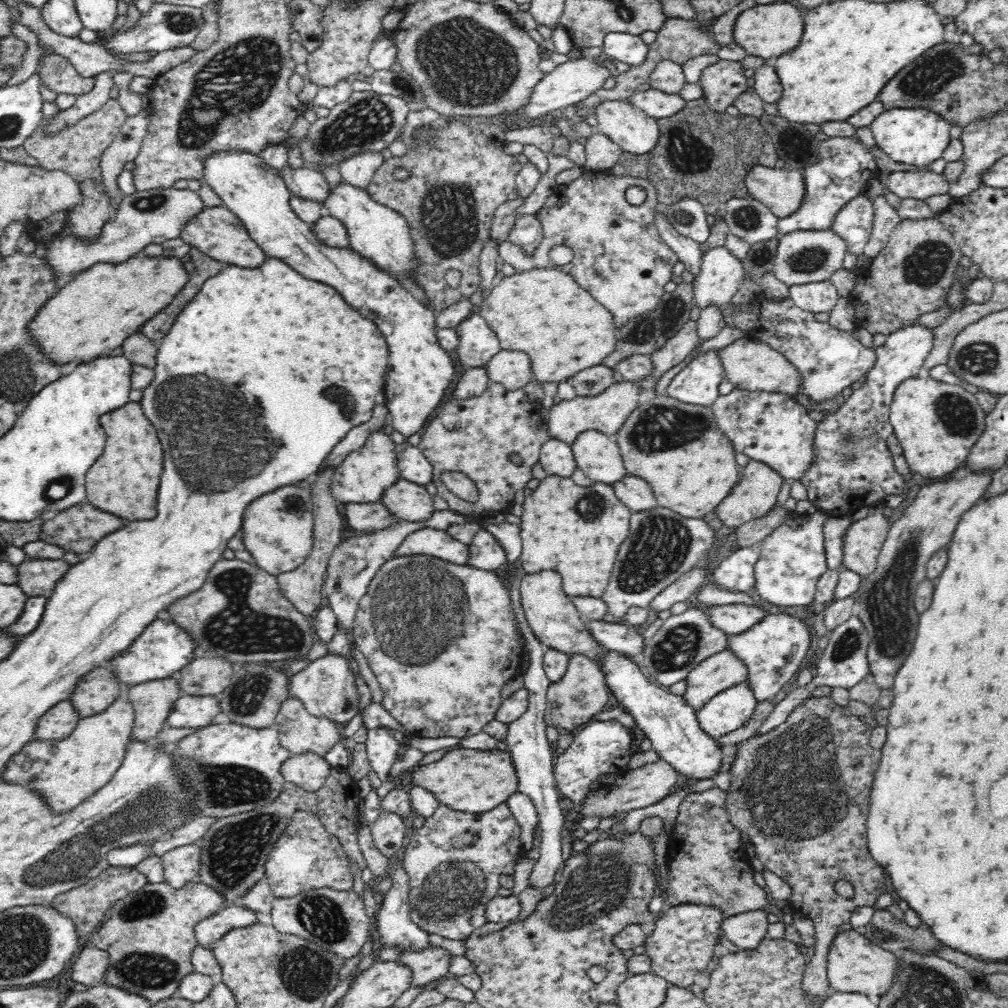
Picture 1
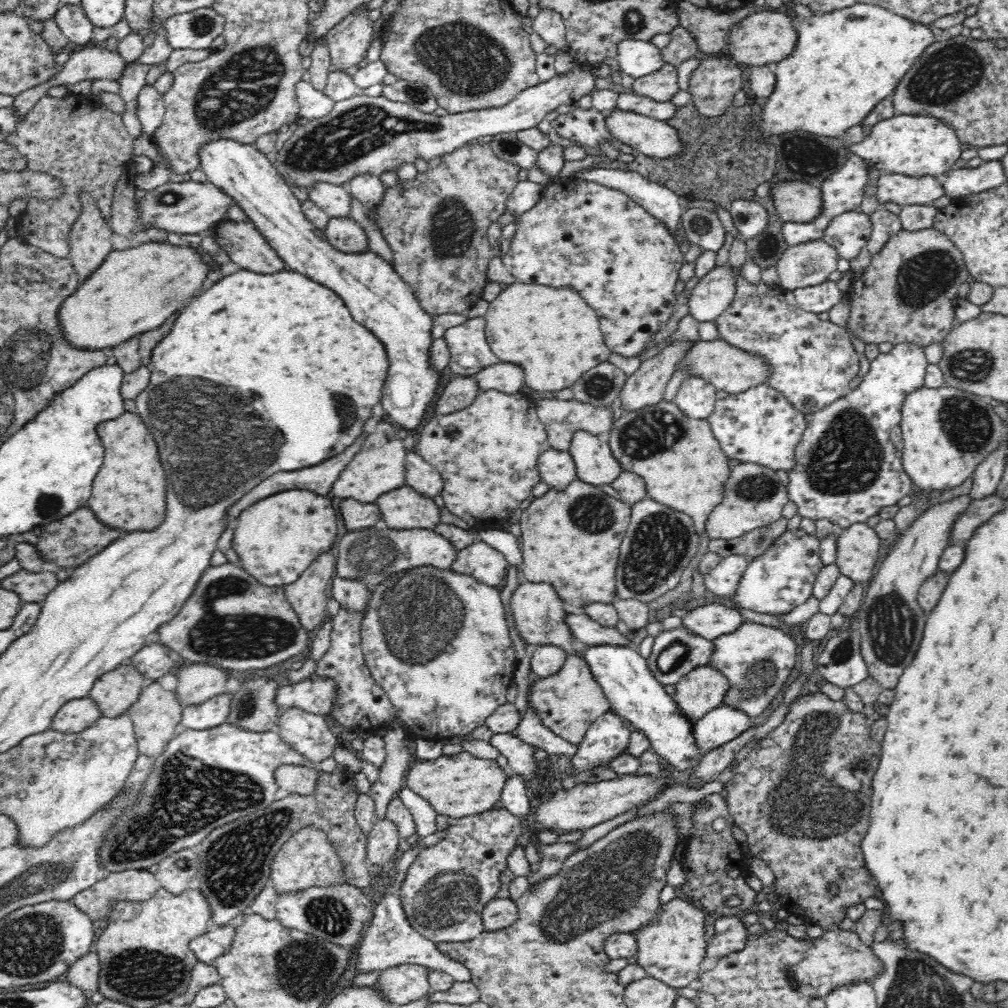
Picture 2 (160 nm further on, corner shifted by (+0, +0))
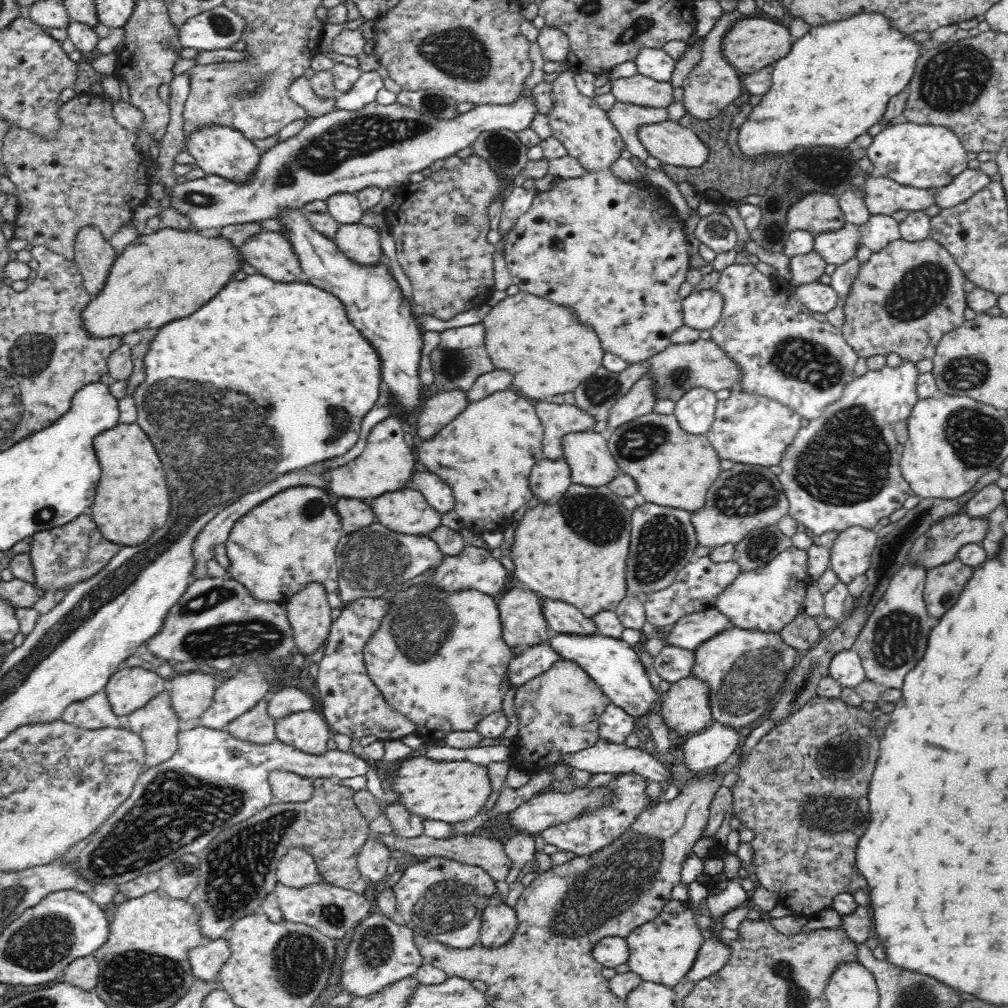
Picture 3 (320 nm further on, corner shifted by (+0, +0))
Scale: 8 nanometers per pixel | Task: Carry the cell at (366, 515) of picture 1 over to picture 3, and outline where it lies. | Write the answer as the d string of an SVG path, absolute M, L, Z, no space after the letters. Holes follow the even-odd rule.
M338 498L336 512L340 517L344 533L360 530L376 523L377 520L370 506L356 498Z

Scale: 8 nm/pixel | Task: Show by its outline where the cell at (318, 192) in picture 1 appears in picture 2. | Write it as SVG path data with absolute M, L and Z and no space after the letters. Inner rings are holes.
M316 183L309 188L309 198L331 218L346 218L350 216L352 196L346 186L330 183Z

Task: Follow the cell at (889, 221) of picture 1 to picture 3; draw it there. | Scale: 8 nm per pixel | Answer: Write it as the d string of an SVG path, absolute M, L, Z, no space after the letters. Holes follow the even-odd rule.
M871 215L868 222L857 225L861 242L872 253L880 252L887 244L901 238L900 223L892 216Z

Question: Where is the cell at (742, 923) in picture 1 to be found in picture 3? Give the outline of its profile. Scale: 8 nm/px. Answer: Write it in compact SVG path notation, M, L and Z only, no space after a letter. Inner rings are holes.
M716 938L704 941L684 980L693 984L704 980L707 976L718 972L726 964L728 956L730 956L730 945L727 943L719 942Z

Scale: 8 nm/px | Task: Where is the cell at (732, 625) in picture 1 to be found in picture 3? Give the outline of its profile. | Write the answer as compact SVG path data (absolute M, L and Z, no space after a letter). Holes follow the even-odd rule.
M706 610L682 616L670 628L660 631L664 637L664 646L674 645L680 649L694 651L706 640L731 629L730 620L718 610Z

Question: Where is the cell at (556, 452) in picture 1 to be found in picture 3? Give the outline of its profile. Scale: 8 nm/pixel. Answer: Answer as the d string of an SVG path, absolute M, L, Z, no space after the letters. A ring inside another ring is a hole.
M539 460L532 467L528 485L532 496L548 505L556 504L572 484L570 467L565 460Z

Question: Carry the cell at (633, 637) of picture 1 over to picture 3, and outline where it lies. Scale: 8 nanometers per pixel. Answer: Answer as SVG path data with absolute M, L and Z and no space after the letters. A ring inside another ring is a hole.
M540 598L543 616L551 632L566 634L599 634L593 618L585 618L583 613L562 600Z

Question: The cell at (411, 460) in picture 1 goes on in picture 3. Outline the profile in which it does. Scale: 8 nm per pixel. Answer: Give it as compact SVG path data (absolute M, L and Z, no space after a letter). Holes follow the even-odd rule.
M424 468L415 470L411 479L411 488L419 490L426 497L427 503L440 515L454 510L455 498L444 479Z

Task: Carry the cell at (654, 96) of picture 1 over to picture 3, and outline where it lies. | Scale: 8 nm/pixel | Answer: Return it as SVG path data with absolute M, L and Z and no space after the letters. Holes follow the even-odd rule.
M616 102L607 116L621 135L626 155L633 155L645 161L651 154L640 143L640 128L647 124L663 123L668 118L664 108L645 108Z

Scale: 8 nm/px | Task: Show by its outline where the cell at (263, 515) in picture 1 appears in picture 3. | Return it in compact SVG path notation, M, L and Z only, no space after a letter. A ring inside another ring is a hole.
M306 484L281 490L234 523L224 543L229 559L228 580L240 582L258 601L272 601L285 607L292 596L310 584L320 584L327 594L336 593L336 552L342 534L340 517L322 488Z

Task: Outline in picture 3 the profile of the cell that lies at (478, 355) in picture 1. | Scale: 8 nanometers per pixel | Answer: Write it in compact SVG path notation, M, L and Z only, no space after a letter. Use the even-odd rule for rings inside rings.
M482 322L450 328L439 333L439 335L438 347L434 348L434 351L430 352L428 356L432 371L434 371L433 384L439 392L450 392L451 390L466 392L482 373L495 369L485 348L485 332Z

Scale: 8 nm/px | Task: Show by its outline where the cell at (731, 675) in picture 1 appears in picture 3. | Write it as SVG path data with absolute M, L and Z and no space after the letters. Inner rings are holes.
M690 676L672 683L670 689L659 698L659 714L674 738L682 741L692 734L703 731L712 722L708 697L709 685Z

